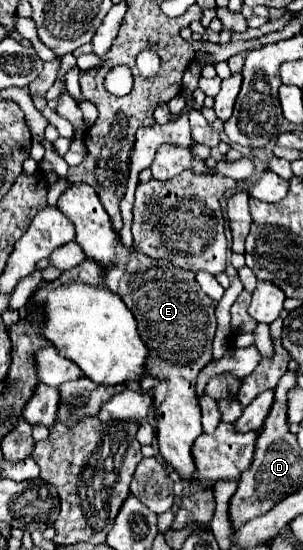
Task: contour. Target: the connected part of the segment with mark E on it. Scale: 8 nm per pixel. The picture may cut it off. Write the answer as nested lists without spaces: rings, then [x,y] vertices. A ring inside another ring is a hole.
[[[70,185],[58,199],[58,209],[74,223],[74,241],[82,247],[84,255],[104,267],[104,285],[120,295],[136,317],[140,339],[150,351],[144,363],[144,375],[158,379],[158,385],[148,393],[156,409],[160,455],[184,479],[192,479],[192,445],[202,433],[196,377],[212,359],[214,311],[218,301],[202,293],[192,271],[174,267],[168,259],[152,259],[136,249],[124,247],[90,185]]]

